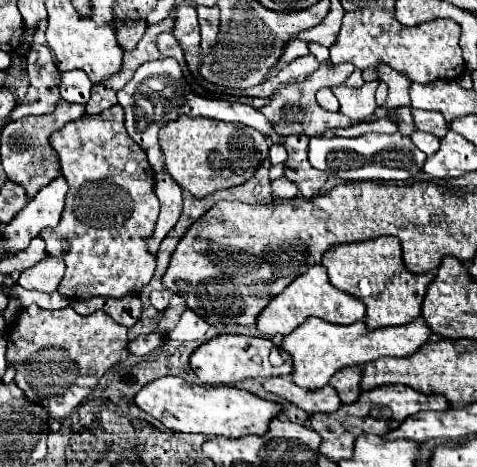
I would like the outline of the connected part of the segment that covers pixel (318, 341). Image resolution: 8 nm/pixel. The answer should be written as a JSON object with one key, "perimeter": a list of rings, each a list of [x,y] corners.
{"perimeter":[[[311,316],[299,328],[295,328],[291,334],[287,334],[279,348],[293,358],[291,380],[297,382],[301,388],[317,390],[317,388],[325,386],[337,370],[341,370],[345,366],[365,364],[365,362],[377,360],[381,356],[395,356],[395,358],[411,356],[419,346],[423,346],[427,342],[429,334],[431,334],[431,330],[423,318],[417,318],[405,326],[387,326],[387,328],[367,330],[367,326],[363,322],[353,322],[349,326],[337,326],[337,324],[331,324],[321,318]]]}

